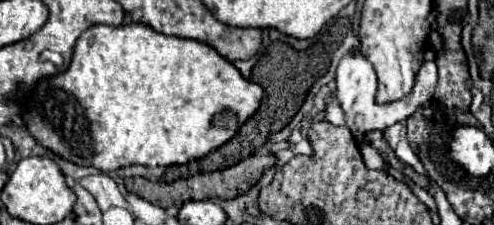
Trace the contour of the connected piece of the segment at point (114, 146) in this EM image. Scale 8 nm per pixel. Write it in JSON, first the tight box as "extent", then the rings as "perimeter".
{"extent":[22,24,264,172],"perimeter":[[[96,24],[88,28],[76,42],[72,62],[66,72],[50,78],[42,78],[26,106],[26,114],[22,116],[24,124],[28,126],[30,134],[46,148],[50,148],[54,154],[78,164],[78,166],[94,166],[102,172],[112,172],[124,166],[132,164],[142,164],[142,166],[172,166],[172,164],[186,164],[196,158],[204,158],[212,150],[220,148],[226,144],[238,128],[258,110],[260,100],[264,96],[264,90],[260,84],[254,84],[242,76],[242,72],[222,58],[210,44],[204,44],[200,40],[190,40],[190,38],[178,38],[178,36],[166,36],[156,30],[152,30],[146,24],[126,24],[126,26],[108,26],[108,24]]]}

